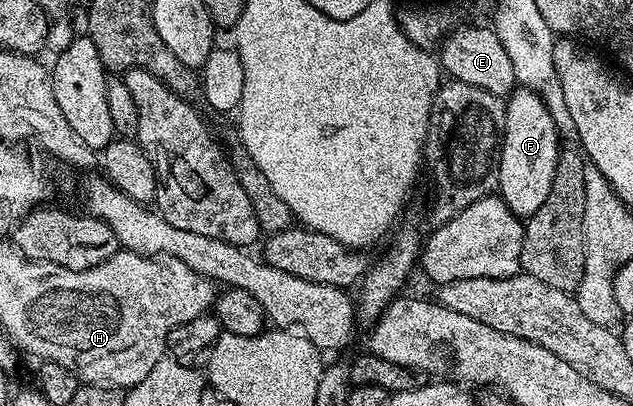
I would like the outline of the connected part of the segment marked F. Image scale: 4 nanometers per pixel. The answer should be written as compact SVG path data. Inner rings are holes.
M519 87L506 98L507 114L503 146L499 149L498 196L520 219L532 217L545 203L545 195L553 187L553 175L559 162L561 138L549 107L534 89Z

